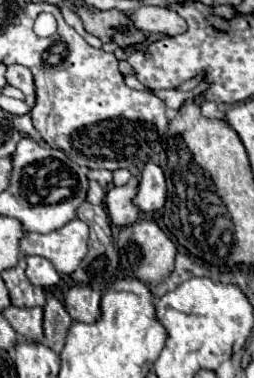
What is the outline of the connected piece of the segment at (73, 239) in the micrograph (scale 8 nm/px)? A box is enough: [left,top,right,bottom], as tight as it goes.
[21,219,87,275]

